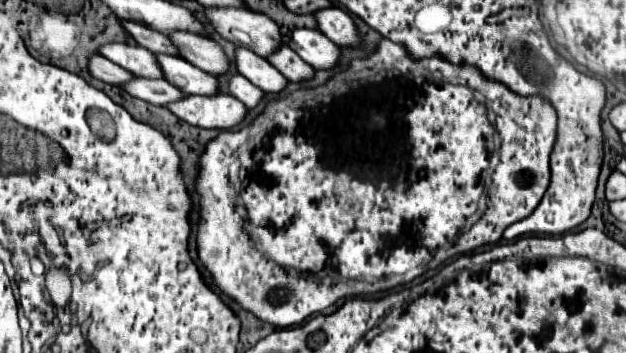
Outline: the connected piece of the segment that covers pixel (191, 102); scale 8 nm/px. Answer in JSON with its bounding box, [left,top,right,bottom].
[165,94,247,130]

